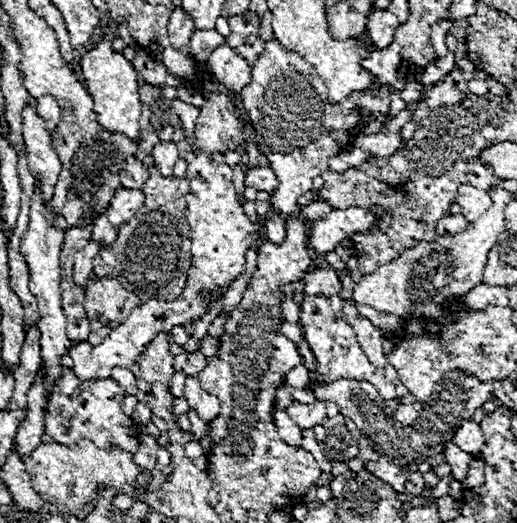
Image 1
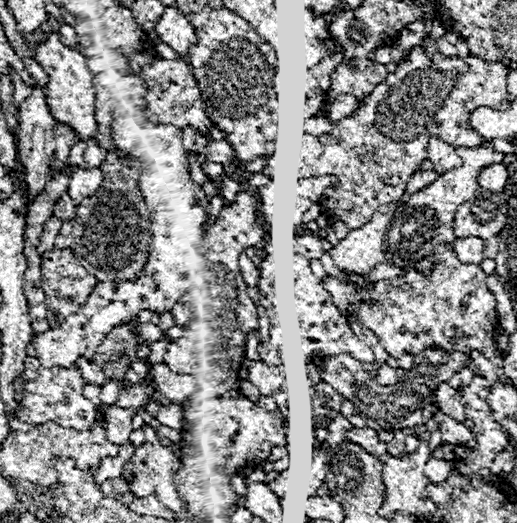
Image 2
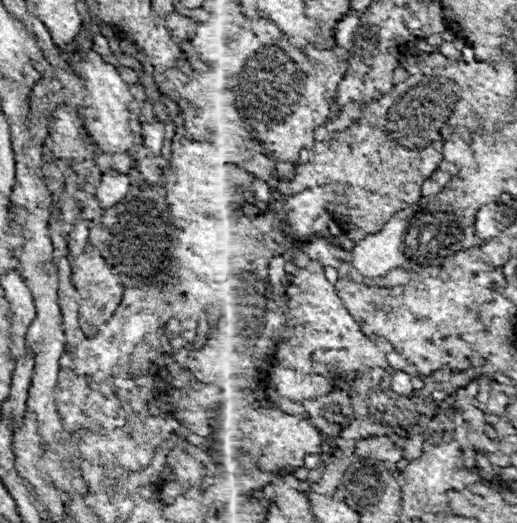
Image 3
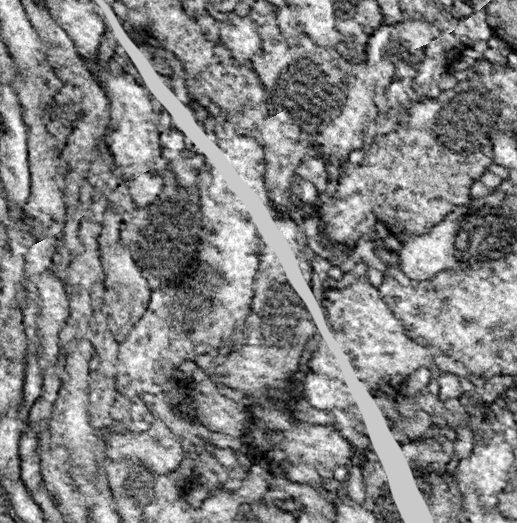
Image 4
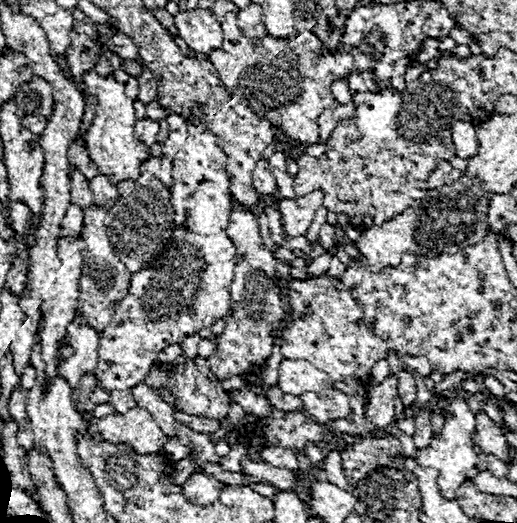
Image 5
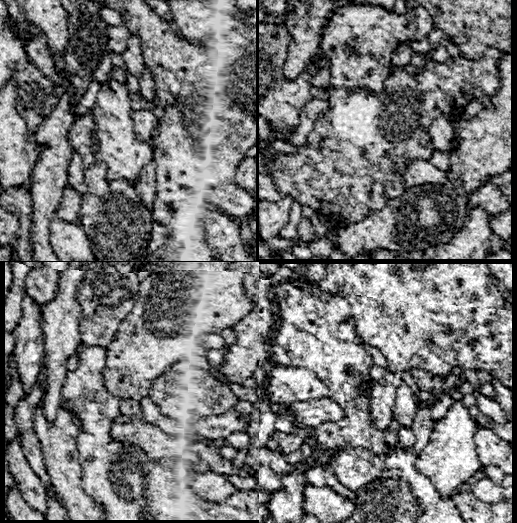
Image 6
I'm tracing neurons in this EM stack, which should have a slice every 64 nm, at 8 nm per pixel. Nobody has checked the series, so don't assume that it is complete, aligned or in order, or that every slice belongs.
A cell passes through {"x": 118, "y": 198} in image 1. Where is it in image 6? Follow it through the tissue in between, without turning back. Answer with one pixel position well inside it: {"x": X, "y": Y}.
{"x": 96, "y": 178}

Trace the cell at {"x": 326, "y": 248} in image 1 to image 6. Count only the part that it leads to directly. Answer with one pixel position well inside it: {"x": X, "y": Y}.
{"x": 272, "y": 217}

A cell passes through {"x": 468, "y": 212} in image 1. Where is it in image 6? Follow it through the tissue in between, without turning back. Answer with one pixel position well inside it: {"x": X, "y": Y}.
{"x": 442, "y": 133}

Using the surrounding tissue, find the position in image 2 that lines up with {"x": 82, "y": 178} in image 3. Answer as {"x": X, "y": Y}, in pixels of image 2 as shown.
{"x": 54, "y": 169}

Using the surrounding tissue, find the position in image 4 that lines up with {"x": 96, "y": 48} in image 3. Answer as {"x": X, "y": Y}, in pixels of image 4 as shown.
{"x": 117, "y": 58}

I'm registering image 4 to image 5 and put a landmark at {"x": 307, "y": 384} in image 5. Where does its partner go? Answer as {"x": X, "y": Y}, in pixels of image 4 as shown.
{"x": 333, "y": 398}

